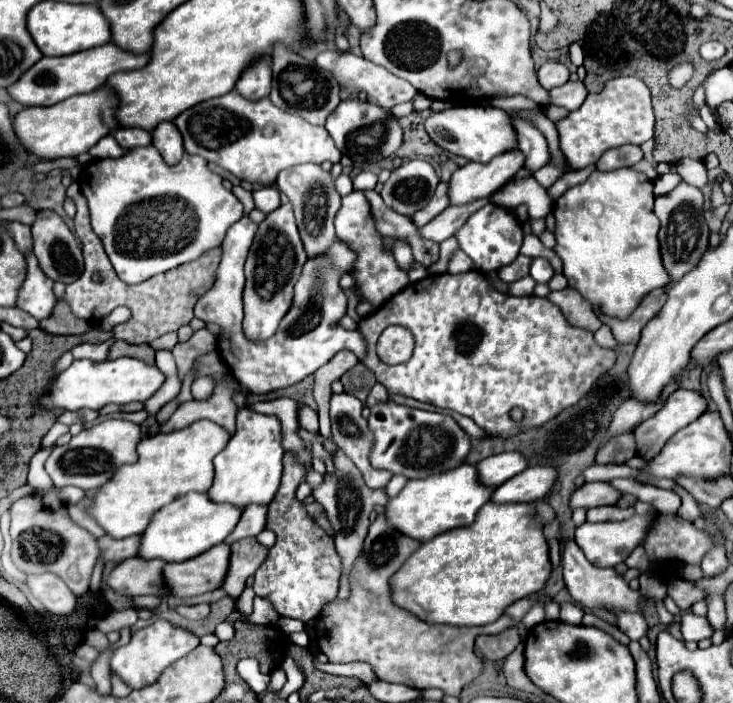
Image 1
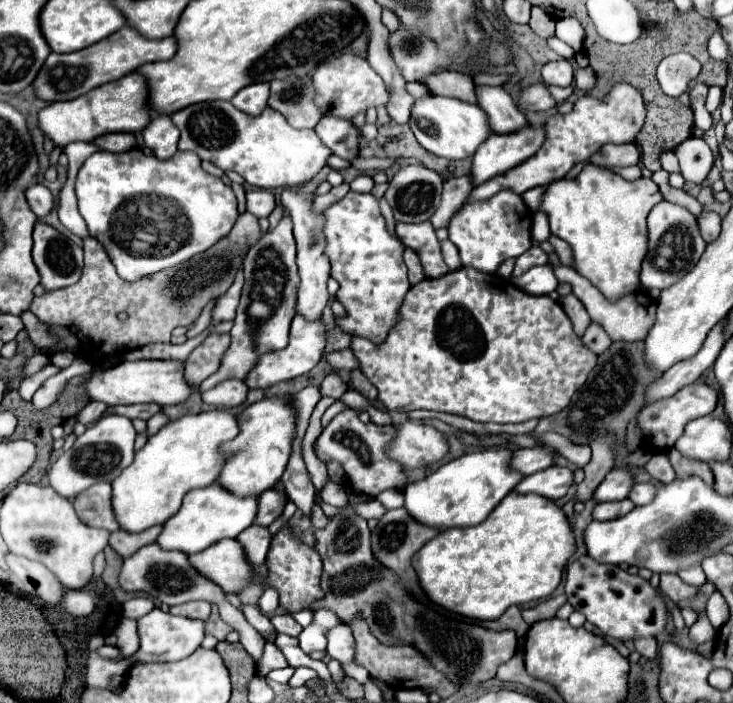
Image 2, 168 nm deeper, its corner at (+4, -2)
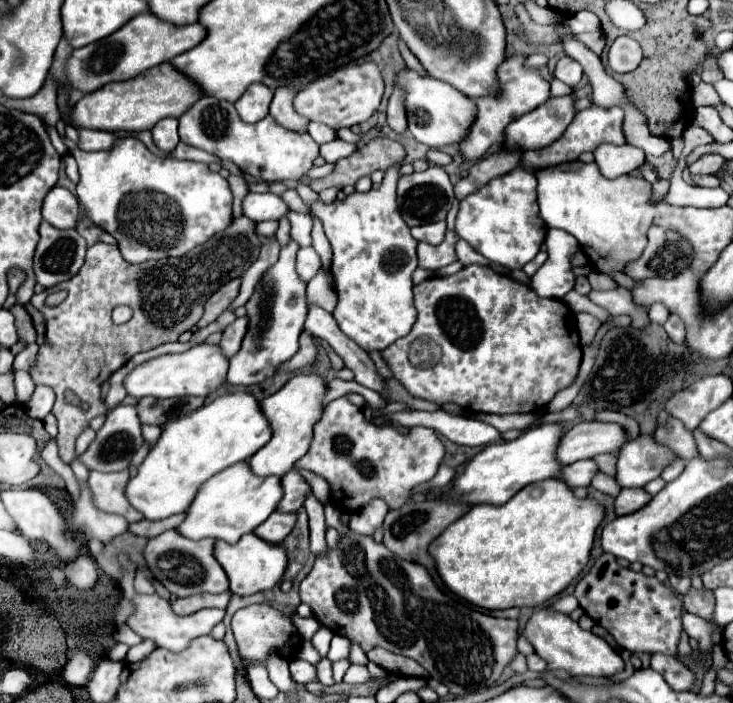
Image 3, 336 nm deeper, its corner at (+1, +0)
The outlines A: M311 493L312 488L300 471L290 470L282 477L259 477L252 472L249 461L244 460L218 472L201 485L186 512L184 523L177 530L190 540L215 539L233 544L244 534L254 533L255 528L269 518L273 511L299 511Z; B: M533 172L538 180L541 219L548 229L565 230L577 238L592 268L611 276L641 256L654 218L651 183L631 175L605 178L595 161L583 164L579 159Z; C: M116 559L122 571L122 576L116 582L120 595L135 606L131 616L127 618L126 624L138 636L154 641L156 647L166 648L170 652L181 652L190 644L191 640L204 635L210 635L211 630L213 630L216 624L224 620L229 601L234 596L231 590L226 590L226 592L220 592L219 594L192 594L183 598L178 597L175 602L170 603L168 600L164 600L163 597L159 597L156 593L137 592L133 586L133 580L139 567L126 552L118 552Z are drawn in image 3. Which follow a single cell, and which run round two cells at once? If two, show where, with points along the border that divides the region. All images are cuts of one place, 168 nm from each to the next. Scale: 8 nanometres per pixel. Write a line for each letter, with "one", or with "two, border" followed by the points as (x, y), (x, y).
A: two, border (282, 477), (282, 495), (275, 508), (276, 510)
B: one
C: two, border (170, 603), (170, 607), (177, 614), (191, 613), (203, 607), (220, 607), (225, 609)

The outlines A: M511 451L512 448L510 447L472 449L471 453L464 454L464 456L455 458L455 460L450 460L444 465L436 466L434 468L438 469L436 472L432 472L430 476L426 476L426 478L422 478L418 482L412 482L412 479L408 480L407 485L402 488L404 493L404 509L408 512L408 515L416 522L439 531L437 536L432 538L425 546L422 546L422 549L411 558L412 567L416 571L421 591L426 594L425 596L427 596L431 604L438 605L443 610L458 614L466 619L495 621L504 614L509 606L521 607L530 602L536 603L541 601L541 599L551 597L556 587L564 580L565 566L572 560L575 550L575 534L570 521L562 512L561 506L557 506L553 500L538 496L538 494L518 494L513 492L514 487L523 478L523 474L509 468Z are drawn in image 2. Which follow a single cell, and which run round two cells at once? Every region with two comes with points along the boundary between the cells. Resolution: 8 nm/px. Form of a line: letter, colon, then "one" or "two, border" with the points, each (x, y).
A: two, border (512, 492), (510, 491), (477, 524), (451, 527), (439, 532)

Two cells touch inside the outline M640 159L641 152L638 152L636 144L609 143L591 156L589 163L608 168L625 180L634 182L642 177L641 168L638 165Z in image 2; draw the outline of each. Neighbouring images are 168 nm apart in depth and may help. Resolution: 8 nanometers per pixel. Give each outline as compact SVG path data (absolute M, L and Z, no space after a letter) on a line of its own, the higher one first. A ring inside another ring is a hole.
M605 144L596 154L591 156L589 163L598 167L628 167L639 164L641 152L636 144Z
M633 165L633 166L624 166L624 167L609 167L612 172L619 174L622 176L625 180L628 180L630 182L634 182L634 180L638 180L638 178L642 177L641 168L639 165Z

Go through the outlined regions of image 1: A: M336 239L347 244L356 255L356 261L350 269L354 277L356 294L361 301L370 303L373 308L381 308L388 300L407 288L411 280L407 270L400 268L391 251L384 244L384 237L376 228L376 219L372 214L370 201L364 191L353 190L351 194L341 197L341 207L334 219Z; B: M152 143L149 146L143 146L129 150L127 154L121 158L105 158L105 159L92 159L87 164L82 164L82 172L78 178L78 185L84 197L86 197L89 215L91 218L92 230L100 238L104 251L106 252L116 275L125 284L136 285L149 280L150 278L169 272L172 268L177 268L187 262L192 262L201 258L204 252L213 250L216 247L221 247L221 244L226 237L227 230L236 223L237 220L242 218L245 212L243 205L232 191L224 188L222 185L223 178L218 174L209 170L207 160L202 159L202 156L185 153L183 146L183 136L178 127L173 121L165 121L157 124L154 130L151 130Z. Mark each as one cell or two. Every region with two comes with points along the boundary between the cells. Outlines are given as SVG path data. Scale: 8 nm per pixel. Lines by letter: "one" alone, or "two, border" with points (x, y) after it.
A: one
B: two, border (151, 145), (157, 149), (161, 157), (170, 165), (178, 163), (184, 152)

